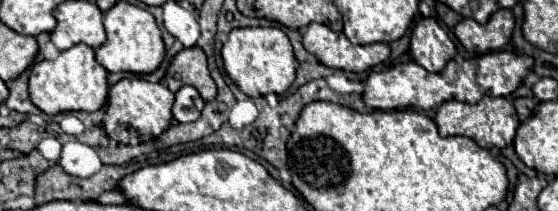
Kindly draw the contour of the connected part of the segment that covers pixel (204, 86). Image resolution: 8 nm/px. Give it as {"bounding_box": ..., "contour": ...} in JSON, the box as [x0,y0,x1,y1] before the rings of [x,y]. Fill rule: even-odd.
{"bounding_box":[166,47,216,101],"contour":[[[200,47],[182,49],[172,59],[168,71],[166,71],[166,87],[176,93],[182,85],[192,85],[198,89],[204,101],[212,101],[216,97],[216,85],[210,77],[206,55]]]}

